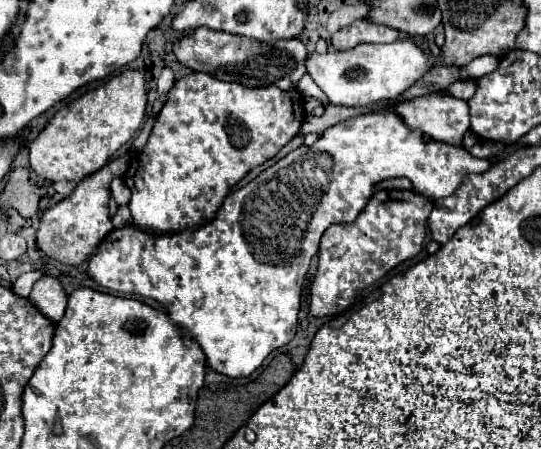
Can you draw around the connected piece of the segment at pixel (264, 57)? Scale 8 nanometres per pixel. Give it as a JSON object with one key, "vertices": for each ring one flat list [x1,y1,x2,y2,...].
{"vertices":[[200,27,190,35,182,37,174,43,176,59,190,67,192,71,212,73,222,77,222,81,234,81,246,87,264,87,278,85,288,91,298,85,302,75,306,73,308,51,300,39,280,39,280,41,256,41,242,35,232,35,224,31,212,31]]}

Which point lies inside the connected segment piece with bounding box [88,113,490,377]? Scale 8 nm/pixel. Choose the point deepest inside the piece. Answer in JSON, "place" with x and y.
{"place":[235,282]}

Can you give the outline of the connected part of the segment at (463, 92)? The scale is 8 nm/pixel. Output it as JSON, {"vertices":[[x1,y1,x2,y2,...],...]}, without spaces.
{"vertices":[[456,81,448,87,448,93,460,97,460,99,470,99,476,91,476,83,474,81]]}

